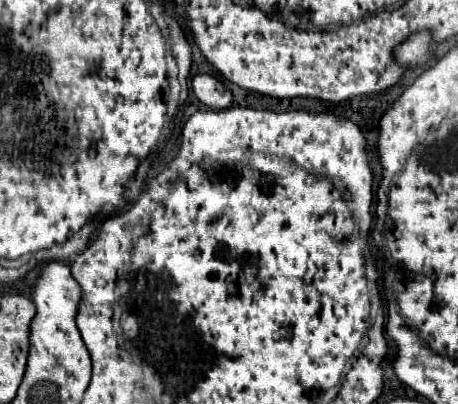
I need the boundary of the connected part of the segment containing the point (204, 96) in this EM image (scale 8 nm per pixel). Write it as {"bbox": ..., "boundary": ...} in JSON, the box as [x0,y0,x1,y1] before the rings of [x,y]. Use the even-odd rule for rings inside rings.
{"bbox":[193,75,233,109],"boundary":[[[195,75],[193,81],[193,91],[201,103],[213,109],[225,109],[233,103],[231,91],[213,75]]]}

